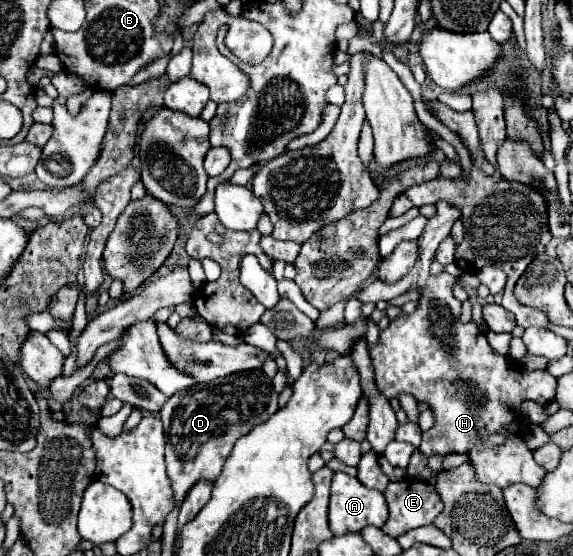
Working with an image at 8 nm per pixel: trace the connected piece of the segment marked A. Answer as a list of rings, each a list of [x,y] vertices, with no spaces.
[[[337,472],[333,476],[331,484],[331,504],[329,504],[329,526],[335,536],[349,534],[349,532],[361,532],[365,526],[377,526],[381,528],[389,518],[387,502],[383,492],[371,490],[363,486],[357,478],[351,478],[343,472]]]

